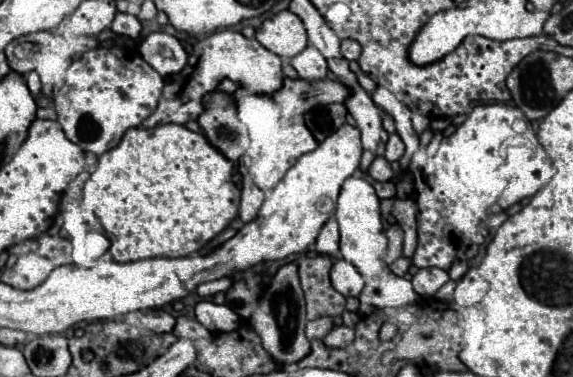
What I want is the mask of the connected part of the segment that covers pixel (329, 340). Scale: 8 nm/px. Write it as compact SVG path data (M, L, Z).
M336 326L326 338L324 338L324 344L328 348L346 348L350 346L354 340L354 330L352 328L346 328L346 326Z

